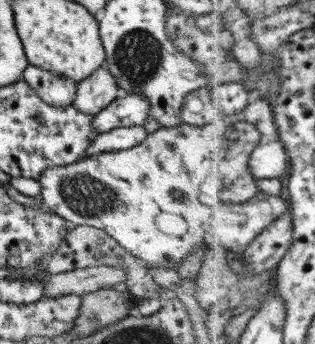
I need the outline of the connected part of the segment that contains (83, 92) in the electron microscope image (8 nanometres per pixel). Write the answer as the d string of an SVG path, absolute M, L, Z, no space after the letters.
M102 64L86 79L77 82L72 104L77 112L93 117L119 95L115 78Z

